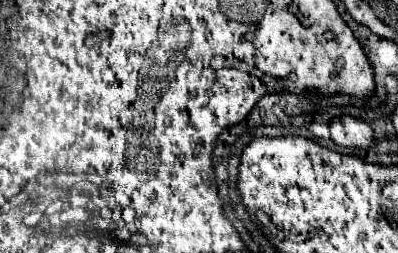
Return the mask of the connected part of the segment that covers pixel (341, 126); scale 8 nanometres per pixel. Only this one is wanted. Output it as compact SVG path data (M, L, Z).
M339 117L333 119L331 125L331 139L339 147L353 147L369 151L373 147L373 129L369 123L355 119L355 117Z

